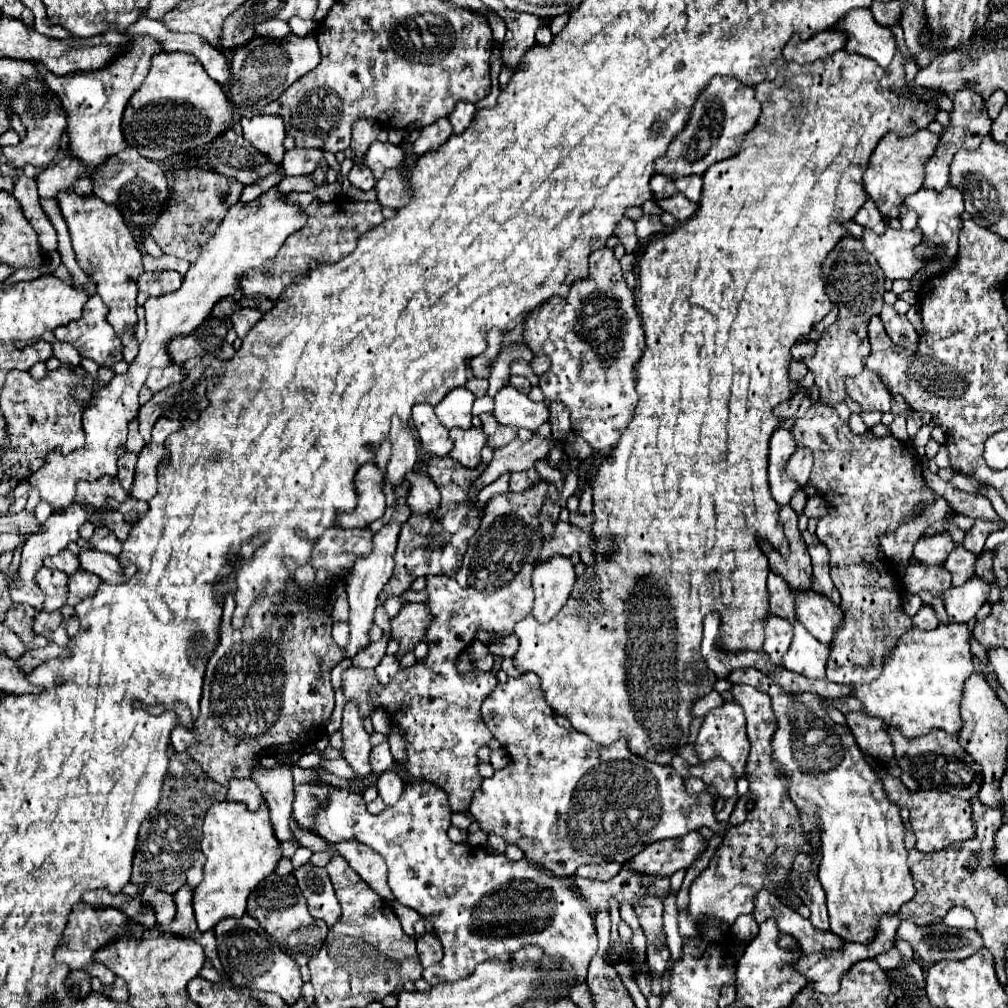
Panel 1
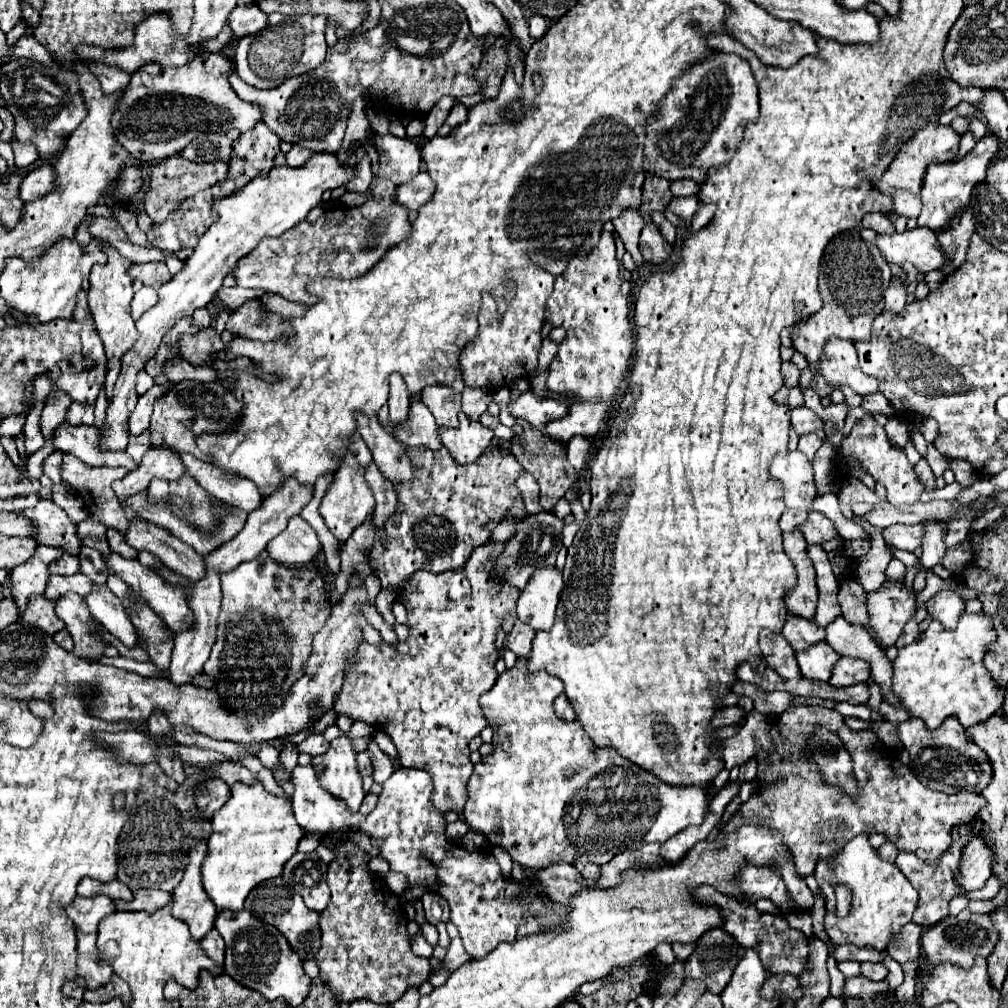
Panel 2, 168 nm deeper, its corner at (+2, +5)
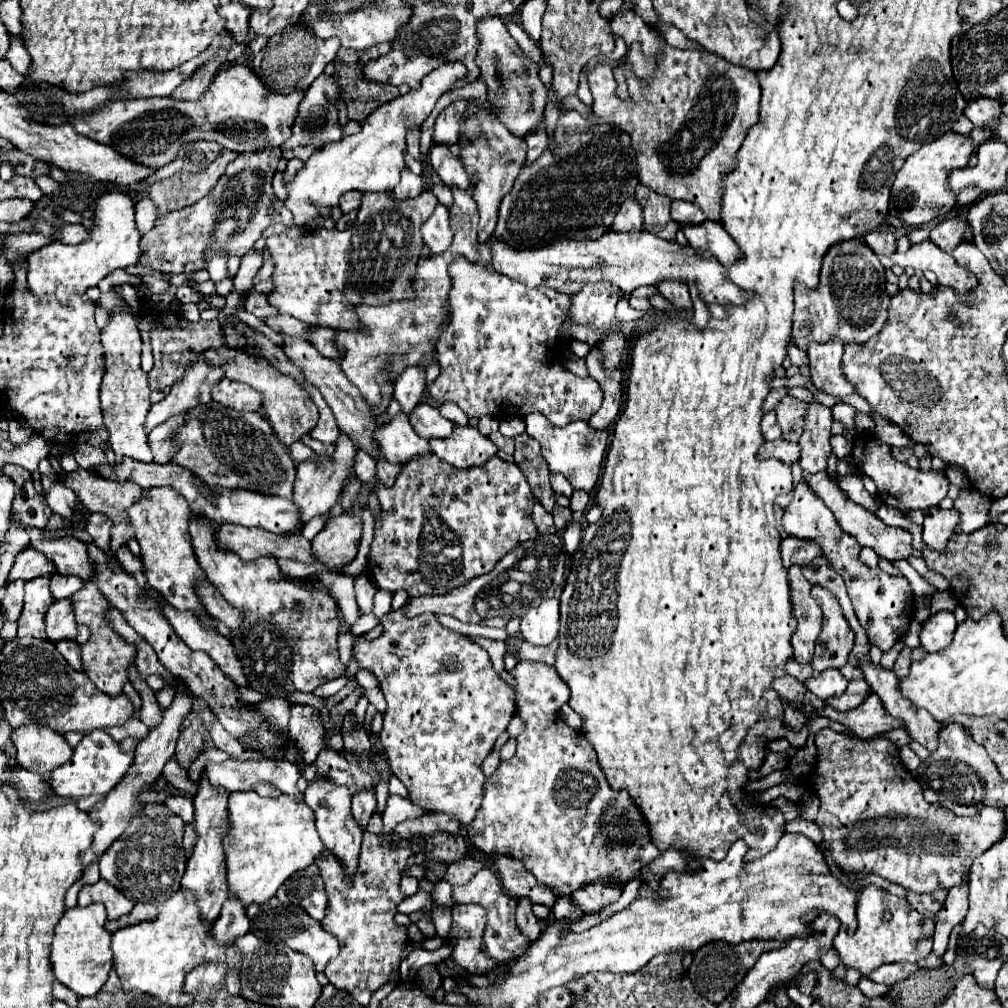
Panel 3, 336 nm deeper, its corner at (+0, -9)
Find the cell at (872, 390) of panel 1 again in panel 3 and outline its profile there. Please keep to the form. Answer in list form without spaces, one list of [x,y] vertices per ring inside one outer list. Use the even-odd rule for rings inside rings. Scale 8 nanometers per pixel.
[[[813,342],[807,354],[811,364],[811,380],[819,392],[825,392],[839,400],[857,392],[857,388],[845,378],[841,370],[841,356],[843,356],[841,342],[827,342],[827,344]]]

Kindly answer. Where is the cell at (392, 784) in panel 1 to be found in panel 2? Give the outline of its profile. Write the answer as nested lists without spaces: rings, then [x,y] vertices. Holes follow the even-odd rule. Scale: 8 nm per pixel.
[[[371,738],[369,744],[367,744],[367,752],[369,752],[369,758],[371,758],[371,764],[373,764],[373,778],[377,784],[383,784],[391,774],[393,774],[393,762],[389,760],[389,756],[385,752],[379,750],[377,742]]]

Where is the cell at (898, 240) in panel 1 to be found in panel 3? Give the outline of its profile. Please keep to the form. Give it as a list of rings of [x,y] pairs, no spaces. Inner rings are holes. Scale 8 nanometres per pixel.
[[[925,240],[921,244],[915,244],[905,256],[903,266],[911,266],[915,270],[931,270],[937,276],[937,284],[947,284],[959,294],[959,300],[969,304],[967,292],[977,286],[975,274],[961,268],[953,256],[943,252],[939,246],[935,246],[931,240]]]

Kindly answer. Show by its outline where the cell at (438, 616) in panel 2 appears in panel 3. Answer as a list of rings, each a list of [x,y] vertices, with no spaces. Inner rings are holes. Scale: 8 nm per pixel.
[[[407,606],[383,616],[381,624],[385,632],[379,638],[367,640],[365,636],[357,636],[353,658],[361,670],[369,670],[379,680],[379,688],[387,700],[381,744],[385,746],[391,772],[405,784],[409,800],[429,814],[447,814],[467,826],[475,818],[487,780],[481,772],[481,762],[515,716],[515,690],[493,672],[489,654],[469,636],[441,626],[437,620],[439,614],[425,612],[409,618],[405,612]]]

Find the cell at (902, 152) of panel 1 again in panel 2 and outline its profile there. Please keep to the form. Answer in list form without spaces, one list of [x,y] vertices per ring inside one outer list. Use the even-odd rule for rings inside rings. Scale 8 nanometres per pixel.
[[[929,124],[927,128],[917,132],[917,136],[913,136],[911,140],[905,142],[905,146],[901,148],[897,158],[891,162],[891,166],[887,168],[887,172],[883,174],[883,178],[877,184],[879,192],[883,192],[895,200],[893,214],[905,216],[905,218],[919,216],[919,212],[921,212],[921,194],[919,192],[921,192],[921,180],[925,178],[925,168],[933,160],[953,160],[957,156],[959,140],[961,140],[961,136],[951,126]]]

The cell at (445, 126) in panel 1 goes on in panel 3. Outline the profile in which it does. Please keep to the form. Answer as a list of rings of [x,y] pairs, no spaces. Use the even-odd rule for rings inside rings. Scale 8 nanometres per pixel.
[[[457,100],[451,106],[447,106],[435,122],[435,134],[433,134],[433,144],[455,144],[461,136],[461,128],[467,120],[465,116],[467,110],[467,102],[465,100]]]

